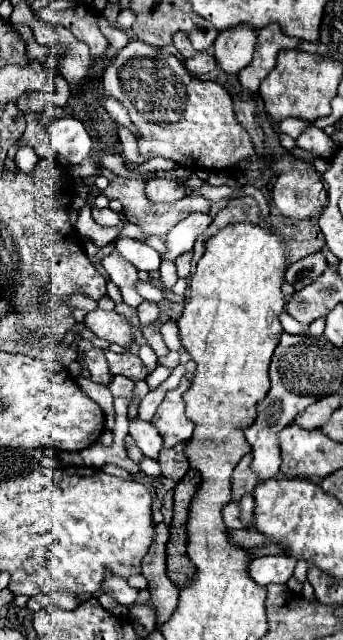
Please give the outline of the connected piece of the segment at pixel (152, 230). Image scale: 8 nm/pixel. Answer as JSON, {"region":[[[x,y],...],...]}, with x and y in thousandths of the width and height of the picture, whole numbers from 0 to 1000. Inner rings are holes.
{"region":[[[338,275],[338,278],[321,284],[321,291],[303,297],[303,306],[321,309],[321,313],[350,313],[356,322],[362,322],[362,338],[367,338],[379,347],[391,347],[391,350],[402,350],[402,353],[414,356],[420,366],[408,369],[408,375],[426,375],[437,366],[455,366],[455,369],[478,372],[484,363],[490,363],[501,353],[513,353],[531,341],[554,338],[560,331],[595,331],[595,334],[606,334],[606,331],[612,331],[612,322],[618,322],[618,316],[601,313],[595,306],[583,306],[583,303],[542,303],[531,313],[519,313],[519,316],[507,316],[507,319],[449,319],[449,316],[426,306],[420,294],[426,294],[426,281],[408,281],[408,278],[379,281],[379,278],[362,278],[362,275]]]}

